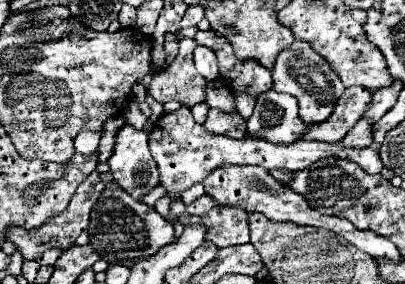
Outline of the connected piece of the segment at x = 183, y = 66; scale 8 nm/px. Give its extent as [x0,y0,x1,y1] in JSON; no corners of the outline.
[149,38,205,106]

